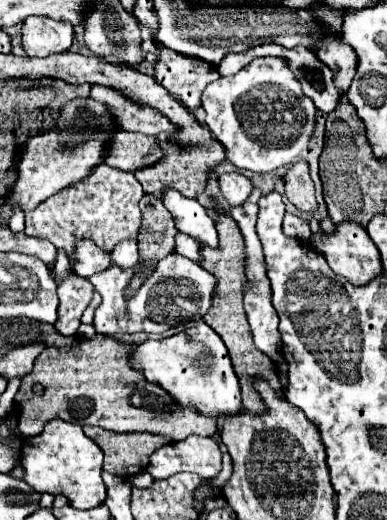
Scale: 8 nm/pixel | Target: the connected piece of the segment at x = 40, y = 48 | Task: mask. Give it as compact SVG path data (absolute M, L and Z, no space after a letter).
M27 18L23 22L23 50L31 58L45 58L67 52L73 40L73 26L69 22L51 18Z

